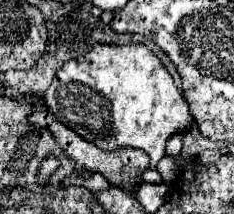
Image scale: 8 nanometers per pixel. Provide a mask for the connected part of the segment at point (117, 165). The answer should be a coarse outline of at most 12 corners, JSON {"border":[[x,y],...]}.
{"border":[[40,102],[30,122],[50,128],[78,168],[136,190],[150,168],[142,150],[104,152],[62,126]]}

